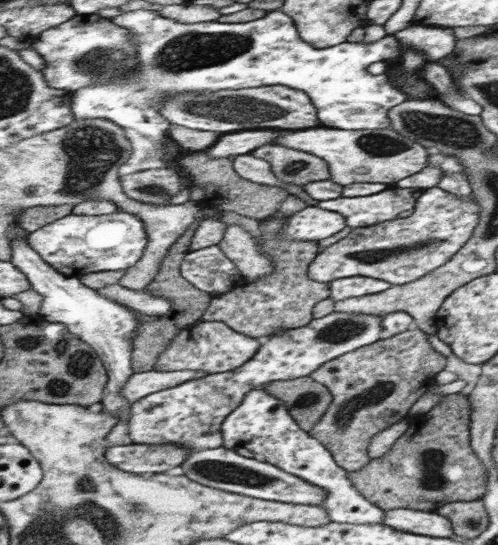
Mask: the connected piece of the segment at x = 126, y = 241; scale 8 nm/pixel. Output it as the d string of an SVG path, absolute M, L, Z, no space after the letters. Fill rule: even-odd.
M119 208L112 215L76 215L50 223L31 232L29 243L60 274L82 278L92 273L121 272L134 268L145 257L150 243L146 221L136 213Z

